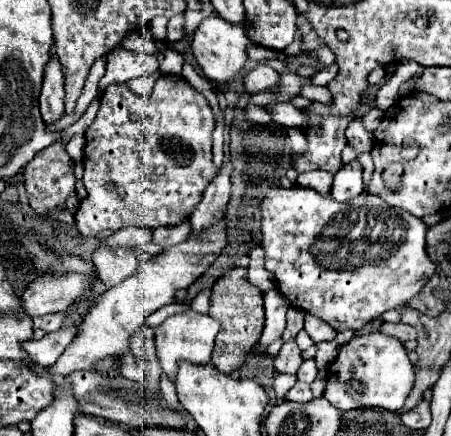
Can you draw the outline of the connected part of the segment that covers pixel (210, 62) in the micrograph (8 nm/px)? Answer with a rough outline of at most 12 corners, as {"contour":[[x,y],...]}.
{"contour":[[202,20],[192,52],[210,82],[226,84],[248,60],[244,26]]}

